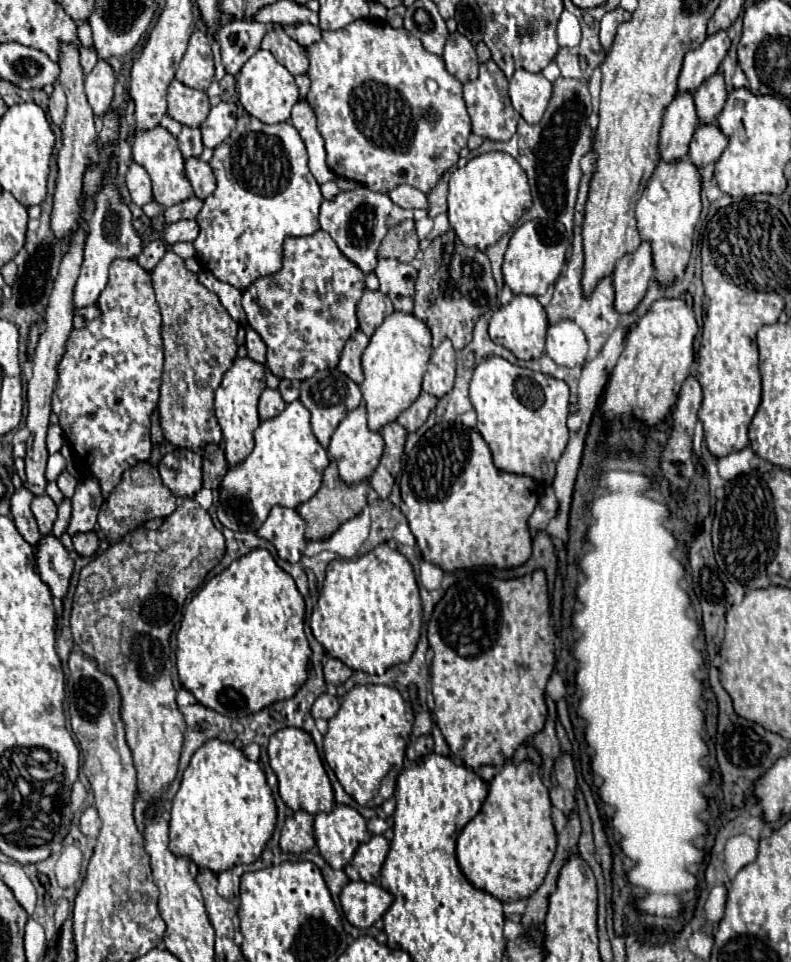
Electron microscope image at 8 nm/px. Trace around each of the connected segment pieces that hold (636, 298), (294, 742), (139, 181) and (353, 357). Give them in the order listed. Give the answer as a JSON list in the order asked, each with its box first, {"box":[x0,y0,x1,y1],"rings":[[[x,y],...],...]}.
[{"box":[613,240,655,312],"rings":[[[643,240],[635,252],[625,254],[615,264],[615,272],[613,272],[615,310],[633,312],[641,302],[641,298],[645,296],[653,274],[655,274],[655,268],[653,268],[651,244]]]},{"box":[267,728,335,814],"rings":[[[283,728],[283,730],[275,732],[269,738],[267,754],[271,760],[271,768],[279,778],[279,794],[291,810],[295,810],[295,812],[305,810],[309,814],[317,814],[319,810],[331,812],[331,808],[335,806],[333,788],[331,788],[331,782],[327,778],[327,772],[323,768],[323,762],[319,758],[319,752],[315,748],[315,742],[305,730]]]},{"box":[127,162,153,206],"rings":[[[133,162],[129,166],[129,172],[127,172],[127,188],[129,188],[129,194],[133,198],[133,202],[137,206],[143,206],[147,202],[153,200],[153,194],[151,194],[151,178],[149,174],[145,172],[143,166],[139,166],[137,162]]]},{"box":[339,330,369,384],"rings":[[[357,330],[345,344],[343,352],[341,352],[341,360],[339,360],[339,370],[345,372],[351,380],[355,380],[357,384],[363,384],[363,370],[361,370],[361,354],[367,348],[369,338]]]}]

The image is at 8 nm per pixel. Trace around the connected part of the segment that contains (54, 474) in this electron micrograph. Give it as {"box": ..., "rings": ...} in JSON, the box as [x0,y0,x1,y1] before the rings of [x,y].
{"box":[46,452,66,481],"rings":[[[60,452],[49,456],[46,467],[46,478],[50,481],[56,481],[59,474],[66,470],[66,460]]]}

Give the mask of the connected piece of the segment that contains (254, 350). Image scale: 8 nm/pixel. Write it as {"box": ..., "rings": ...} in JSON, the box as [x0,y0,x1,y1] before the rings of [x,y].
{"box":[245,324,265,364],"rings":[[[249,324],[245,326],[245,348],[247,348],[249,358],[265,364],[265,344],[263,344],[261,336]]]}

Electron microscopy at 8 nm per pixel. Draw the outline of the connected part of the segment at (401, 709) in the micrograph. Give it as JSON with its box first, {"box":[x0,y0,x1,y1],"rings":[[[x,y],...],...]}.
{"box":[323,684,413,808],"rings":[[[357,684],[355,688],[351,688],[345,694],[339,712],[329,720],[329,730],[325,734],[323,754],[325,754],[325,760],[327,760],[329,768],[335,772],[337,780],[345,788],[345,792],[349,796],[353,796],[359,806],[377,808],[387,798],[393,796],[395,780],[397,780],[399,772],[403,770],[405,748],[407,748],[407,742],[409,742],[409,736],[411,736],[411,726],[413,726],[411,706],[403,700],[399,690],[395,690],[391,686]]]}

